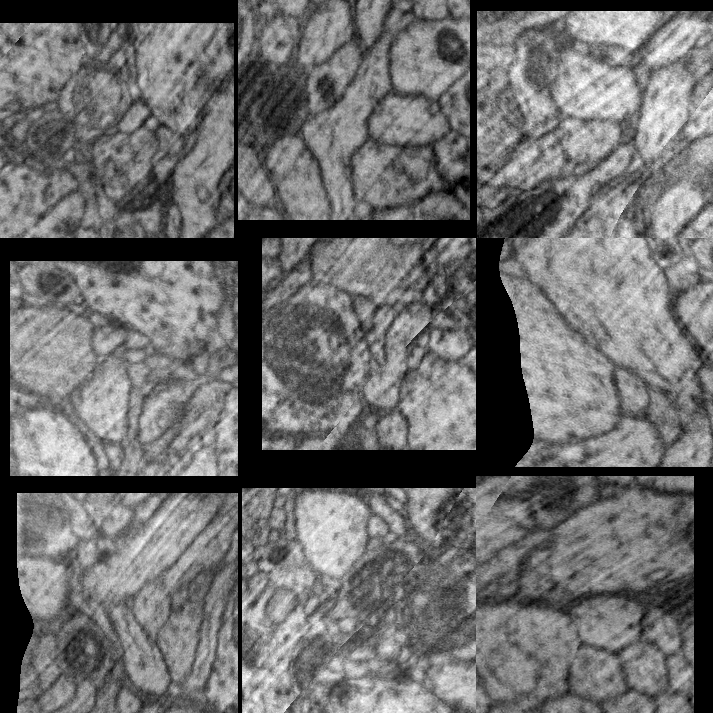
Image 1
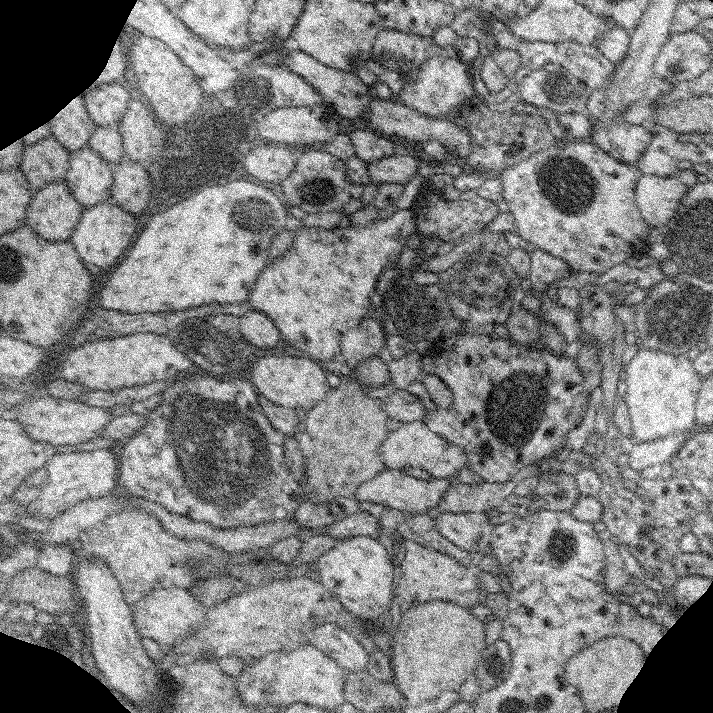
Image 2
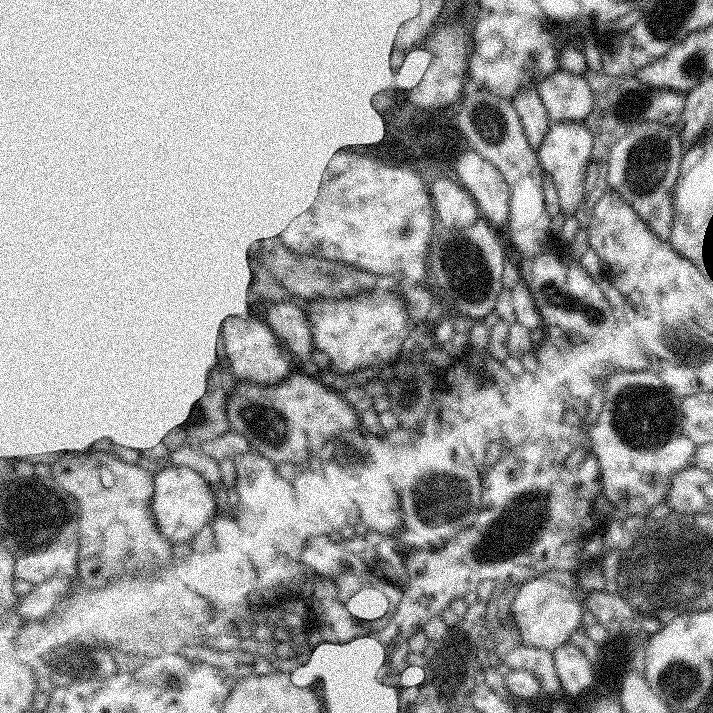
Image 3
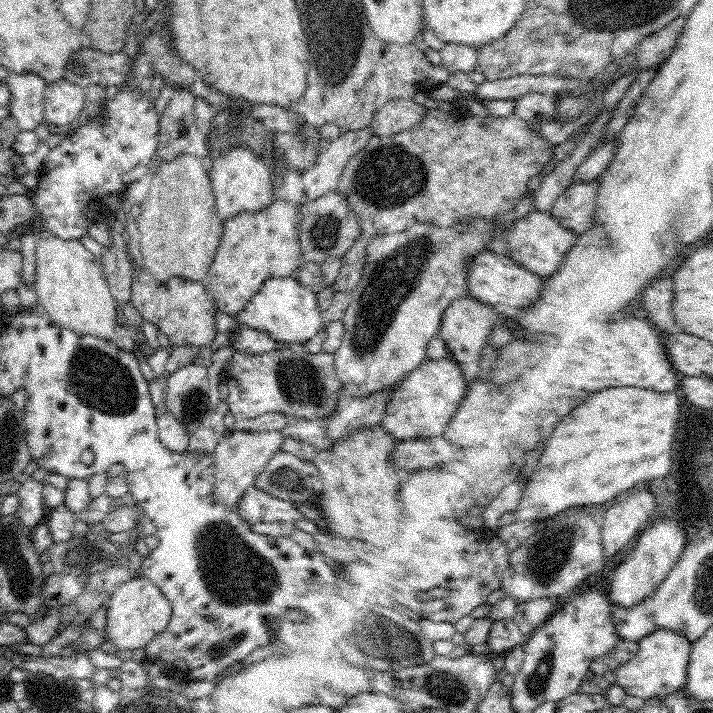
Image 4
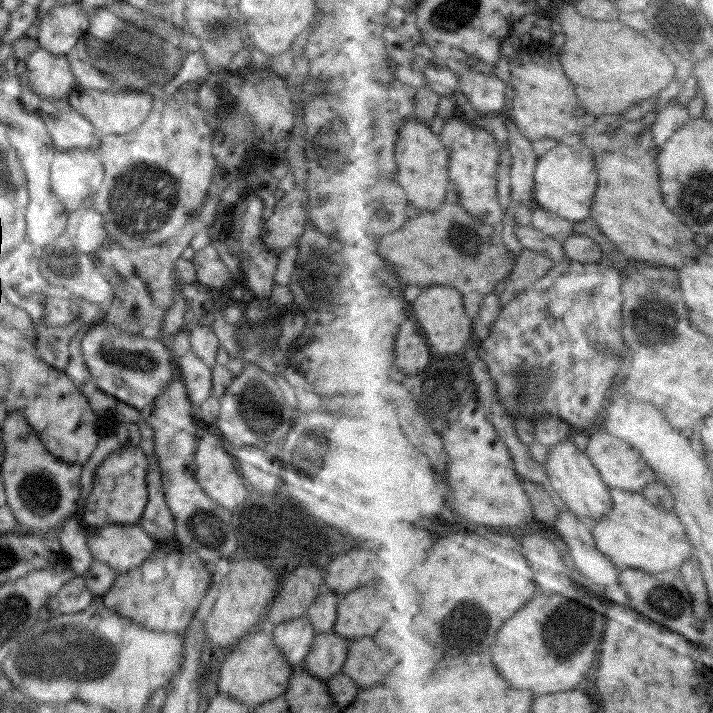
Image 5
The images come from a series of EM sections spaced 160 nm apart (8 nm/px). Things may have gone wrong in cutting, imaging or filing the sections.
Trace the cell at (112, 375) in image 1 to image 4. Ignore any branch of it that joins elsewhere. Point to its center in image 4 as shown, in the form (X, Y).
(184, 311)

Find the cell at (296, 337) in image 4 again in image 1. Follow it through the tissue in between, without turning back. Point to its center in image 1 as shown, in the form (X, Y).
(55, 465)

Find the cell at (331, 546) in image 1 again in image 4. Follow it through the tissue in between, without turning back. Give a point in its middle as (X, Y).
(138, 617)

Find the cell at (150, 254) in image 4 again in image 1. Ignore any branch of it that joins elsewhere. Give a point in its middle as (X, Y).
(47, 351)

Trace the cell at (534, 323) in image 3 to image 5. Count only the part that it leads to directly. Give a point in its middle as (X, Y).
(197, 378)

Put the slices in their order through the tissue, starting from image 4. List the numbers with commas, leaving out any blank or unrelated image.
4, 3, 5, 2, 1

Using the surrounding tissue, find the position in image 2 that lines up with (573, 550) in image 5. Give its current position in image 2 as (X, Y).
(34, 386)

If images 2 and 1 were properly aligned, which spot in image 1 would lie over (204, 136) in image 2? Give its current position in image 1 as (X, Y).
(270, 110)

